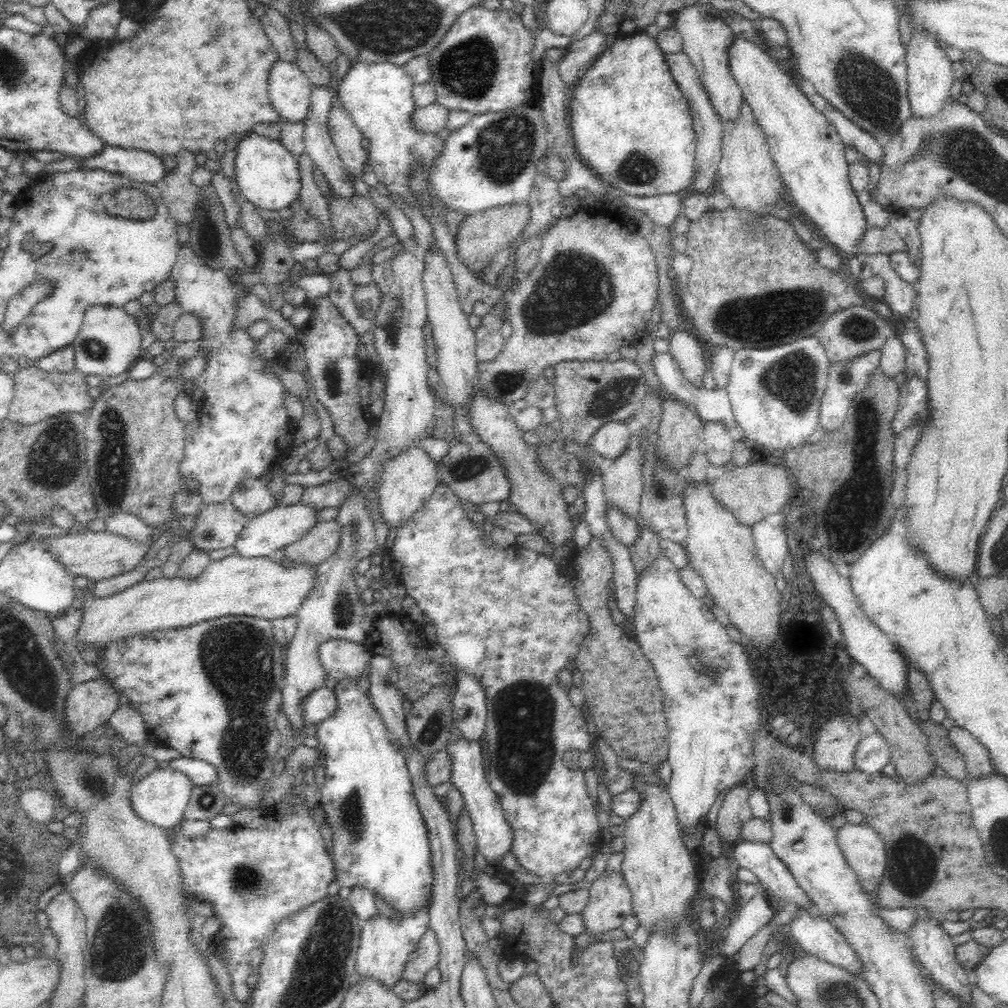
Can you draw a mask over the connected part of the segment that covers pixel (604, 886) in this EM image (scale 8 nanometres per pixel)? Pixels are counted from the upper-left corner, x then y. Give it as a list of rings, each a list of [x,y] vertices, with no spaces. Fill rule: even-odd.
[[[604,871],[589,888],[589,902],[582,910],[584,932],[604,933],[618,928],[632,914],[632,896],[621,871]]]

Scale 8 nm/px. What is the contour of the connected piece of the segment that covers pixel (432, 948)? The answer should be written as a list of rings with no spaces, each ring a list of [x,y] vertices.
[[[429,928],[418,941],[414,952],[410,953],[401,978],[422,984],[426,972],[439,962],[440,947],[434,932]]]

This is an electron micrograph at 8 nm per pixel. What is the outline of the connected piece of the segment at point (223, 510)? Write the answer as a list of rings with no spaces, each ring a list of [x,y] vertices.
[[[231,499],[204,505],[196,518],[190,539],[195,549],[212,552],[232,546],[251,516],[232,505]]]

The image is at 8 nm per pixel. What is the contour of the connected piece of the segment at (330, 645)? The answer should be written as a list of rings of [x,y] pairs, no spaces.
[[[340,638],[326,640],[318,646],[318,658],[322,661],[323,670],[330,678],[340,682],[341,680],[356,680],[361,676],[370,677],[370,660],[373,654],[363,643],[355,643]]]

